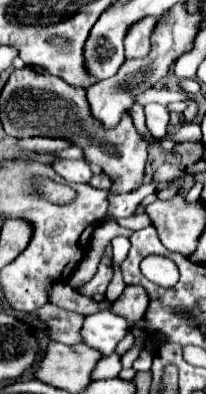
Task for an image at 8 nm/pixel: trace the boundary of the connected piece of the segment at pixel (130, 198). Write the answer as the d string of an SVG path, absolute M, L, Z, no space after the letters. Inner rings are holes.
M156 183L150 185L142 185L140 189L136 189L134 193L110 193L110 215L112 217L132 217L136 215L136 209L140 207L142 199L148 197L156 187Z

